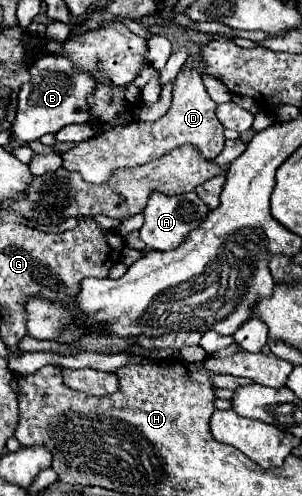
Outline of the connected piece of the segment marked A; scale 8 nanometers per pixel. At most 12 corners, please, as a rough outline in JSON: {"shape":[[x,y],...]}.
{"shape":[[153,192],[139,232],[147,250],[173,250],[209,208],[195,192]]}

